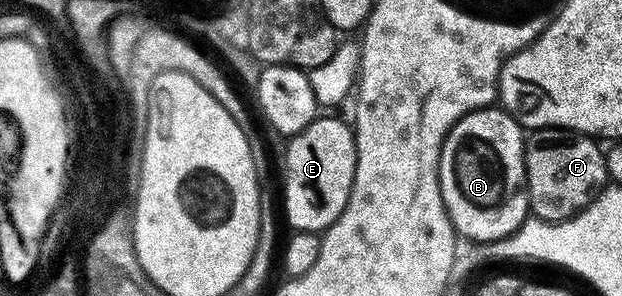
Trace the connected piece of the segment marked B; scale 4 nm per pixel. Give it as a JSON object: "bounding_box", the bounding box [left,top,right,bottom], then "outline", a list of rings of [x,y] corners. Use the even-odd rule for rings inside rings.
{"bounding_box":[439,105,530,242],"outline":[[[494,105],[469,112],[447,133],[439,153],[439,189],[459,236],[492,242],[508,238],[523,223],[530,211],[525,152],[522,124]]]}

